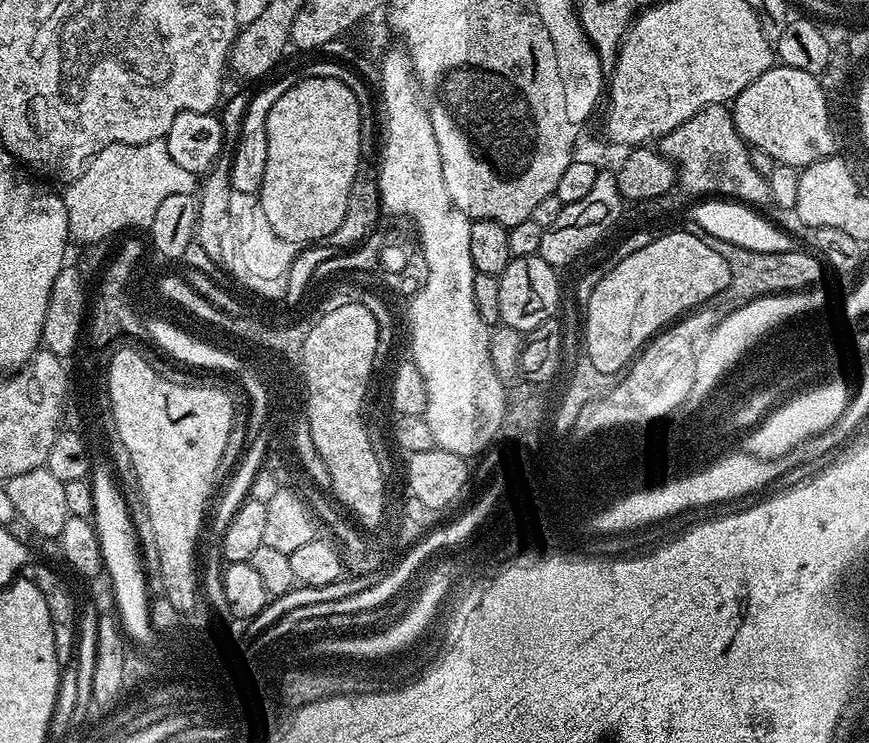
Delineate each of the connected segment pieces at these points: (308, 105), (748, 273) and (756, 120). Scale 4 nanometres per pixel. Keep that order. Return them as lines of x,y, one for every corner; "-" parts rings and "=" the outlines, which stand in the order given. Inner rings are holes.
306,78
301,79
296,85
290,86
288,90
275,102
270,114
266,118
266,174
262,174
262,186
258,193
258,212
264,215
263,222
271,235
277,236
278,239
284,239
288,243
297,246
303,244
312,244
315,240
321,242
327,241
330,234
334,234
334,230
338,230
338,226
342,226
342,218
346,218
347,199
350,196
350,186
353,185
354,176
358,173
362,165
362,153
360,150
360,118
362,111
359,108
358,98
354,96
354,91
346,82
340,81
338,78
=
715,240
715,246
716,252
721,253
722,258
726,258
726,264
732,267
732,292
728,292
728,300
736,300
736,296
753,296
758,299
760,296
808,290
813,287
811,284
818,283
824,276
825,265
819,255
811,256
810,253
800,250
763,253
742,249
720,240
=
785,66
768,68
766,74
754,78
754,82
731,101
736,133
745,144
765,151
777,164
789,164
803,170
808,164
825,160
837,151
837,133
827,123
832,116
823,87
821,77
806,70

